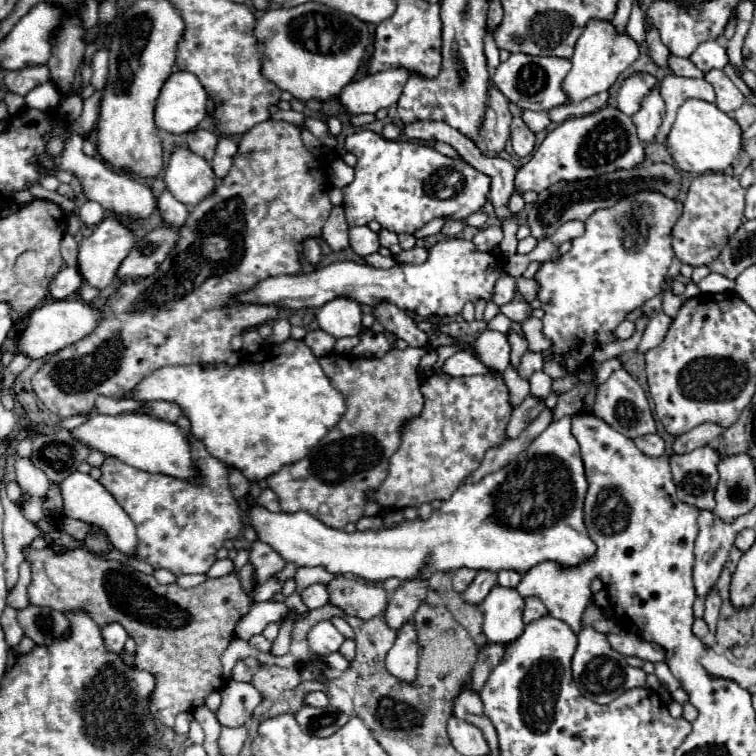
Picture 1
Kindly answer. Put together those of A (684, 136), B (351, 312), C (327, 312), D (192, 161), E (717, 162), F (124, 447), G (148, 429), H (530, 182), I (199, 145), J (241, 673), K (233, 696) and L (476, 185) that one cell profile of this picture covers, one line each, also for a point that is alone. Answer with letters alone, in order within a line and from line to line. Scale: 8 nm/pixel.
A E
B C
D
F G
H
I
J
K
L

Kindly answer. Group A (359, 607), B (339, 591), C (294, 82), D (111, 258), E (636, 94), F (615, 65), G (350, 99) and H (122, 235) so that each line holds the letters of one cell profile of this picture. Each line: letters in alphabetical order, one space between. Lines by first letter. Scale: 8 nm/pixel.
A B
C
D H
E
F
G

